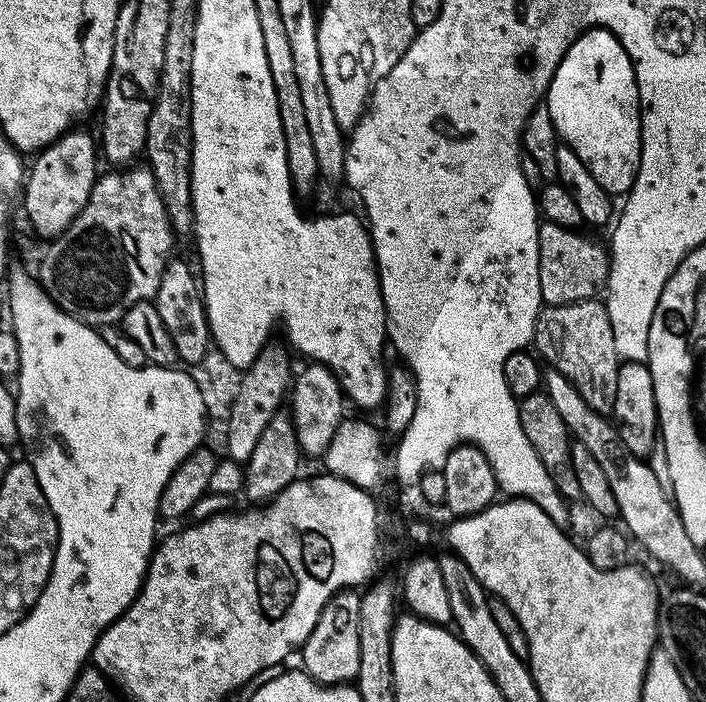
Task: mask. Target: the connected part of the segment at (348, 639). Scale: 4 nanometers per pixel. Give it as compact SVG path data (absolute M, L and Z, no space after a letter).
M341 590L328 599L314 630L302 645L303 671L319 684L346 684L355 681L359 670L358 612L361 593Z

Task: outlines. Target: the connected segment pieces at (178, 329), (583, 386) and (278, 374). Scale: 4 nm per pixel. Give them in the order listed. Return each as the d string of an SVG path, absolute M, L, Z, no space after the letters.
M169 259L160 279L160 285L154 297L158 310L158 318L162 318L162 326L166 326L166 334L176 347L177 357L185 360L188 366L202 362L210 351L210 333L208 330L208 315L204 309L204 293L197 273L184 260Z
M593 298L541 307L536 319L534 348L539 359L547 367L560 371L594 411L608 414L618 390L621 361L614 355L614 330L610 330L607 307L598 301Z
M275 342L265 344L258 358L242 372L240 386L231 406L226 428L227 457L241 464L248 462L264 428L281 409L283 405L281 402L283 398L285 401L289 393L294 370L290 368L289 349L283 343L281 344L275 344Z

